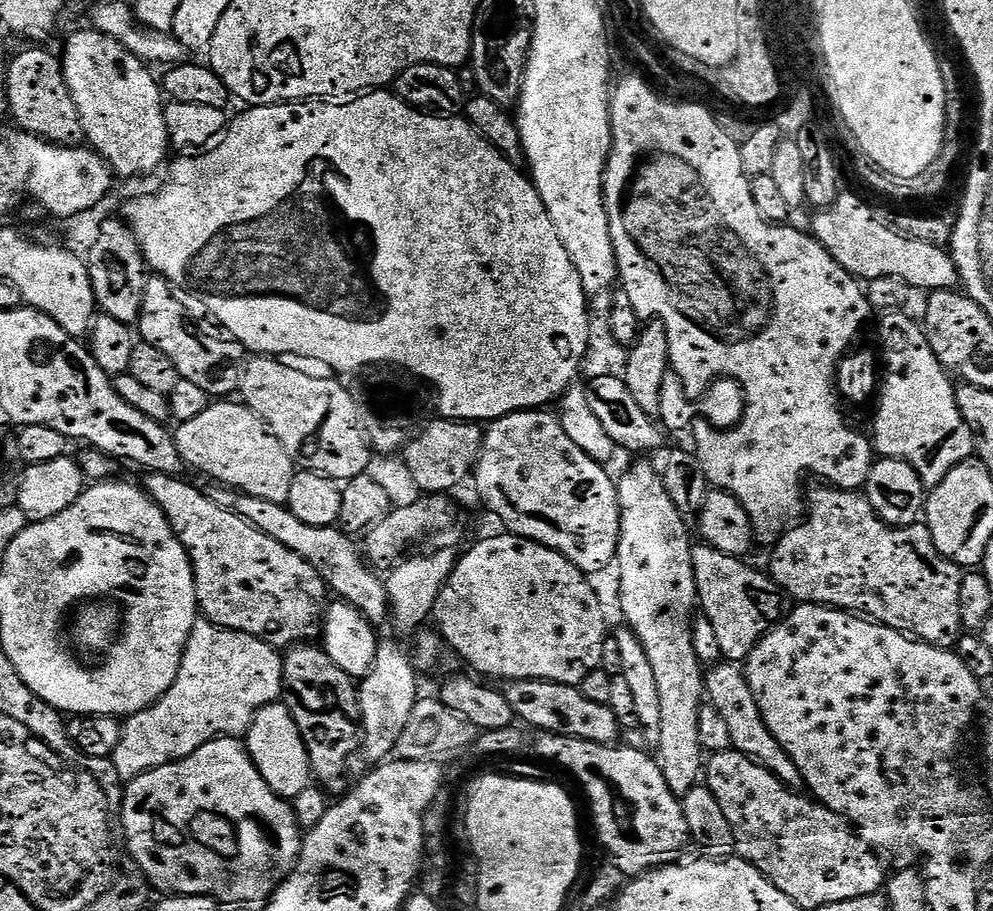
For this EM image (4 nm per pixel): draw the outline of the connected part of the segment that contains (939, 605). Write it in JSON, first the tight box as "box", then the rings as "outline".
{"box":[770,486,962,648],"outline":[[[820,486],[824,488],[807,489],[806,515],[799,521],[800,525],[789,527],[784,535],[775,541],[776,549],[772,552],[772,569],[770,575],[782,591],[789,597],[792,596],[800,604],[822,604],[830,608],[839,608],[853,614],[863,614],[877,624],[884,624],[926,644],[937,644],[939,648],[952,648],[962,635],[960,623],[960,595],[962,594],[962,569],[953,560],[947,560],[934,546],[934,538],[930,534],[927,523],[917,522],[909,524],[906,528],[894,528],[885,522],[881,516],[870,506],[867,495],[856,490],[838,488],[835,486]]]}

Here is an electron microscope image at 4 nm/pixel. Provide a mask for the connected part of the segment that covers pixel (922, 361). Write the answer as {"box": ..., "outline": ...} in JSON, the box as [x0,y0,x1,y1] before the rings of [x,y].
{"box":[870,310,976,490],"outline":[[[897,310],[879,317],[878,340],[883,347],[884,364],[890,370],[890,375],[886,377],[884,387],[880,390],[880,403],[876,405],[870,439],[881,457],[904,460],[914,466],[925,489],[931,490],[939,486],[942,478],[946,478],[946,474],[950,474],[954,466],[958,466],[963,460],[973,459],[976,443],[970,426],[966,426],[966,418],[962,418],[962,410],[958,410],[953,377],[944,371],[934,350],[930,350],[930,342],[923,327],[917,321],[915,324],[908,314],[907,311]]]}

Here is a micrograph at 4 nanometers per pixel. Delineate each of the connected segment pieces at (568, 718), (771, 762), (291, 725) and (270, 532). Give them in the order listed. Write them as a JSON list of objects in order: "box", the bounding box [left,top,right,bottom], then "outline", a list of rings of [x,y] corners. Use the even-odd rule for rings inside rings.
[{"box":[506,680,621,744],"outline":[[[513,680],[507,685],[506,695],[513,717],[521,725],[529,724],[532,728],[540,728],[536,730],[541,733],[573,736],[595,744],[612,744],[615,736],[621,735],[621,726],[608,706],[586,698],[586,694],[582,694],[577,685],[559,684],[549,680]]]},{"box":[704,662,802,789],"outline":[[[720,662],[707,669],[704,677],[707,703],[712,704],[722,714],[726,726],[730,730],[732,748],[757,760],[764,768],[769,768],[789,788],[799,789],[802,781],[798,766],[786,754],[786,750],[770,734],[770,726],[762,718],[762,710],[758,710],[758,702],[754,702],[754,690],[750,690],[748,675],[744,673],[743,667],[736,662]],[[712,668],[712,669],[711,669]]]},{"box":[246,702,314,801],"outline":[[[283,702],[267,704],[256,711],[252,725],[246,733],[246,747],[266,786],[270,786],[270,790],[274,790],[274,794],[278,794],[282,799],[295,801],[295,796],[302,795],[307,790],[308,783],[313,783],[314,773],[306,742],[302,742],[298,722],[294,722],[290,710]]]},{"box":[211,486,390,625],"outline":[[[216,486],[211,489],[213,502],[242,517],[247,524],[253,524],[262,534],[274,538],[274,542],[282,542],[294,554],[298,554],[306,562],[310,562],[320,572],[320,577],[329,589],[336,591],[339,599],[353,604],[360,613],[373,625],[387,621],[390,616],[388,606],[388,589],[385,581],[375,576],[373,569],[366,563],[361,549],[352,545],[353,537],[336,526],[306,526],[290,509],[282,504],[266,502],[266,498],[254,498],[234,488]]]}]

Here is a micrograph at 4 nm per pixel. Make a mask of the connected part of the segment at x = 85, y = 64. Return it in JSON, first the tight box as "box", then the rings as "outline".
{"box":[62,30,170,177],"outline":[[[87,30],[88,32],[76,32],[64,44],[64,52],[62,51],[62,63],[64,65],[64,77],[66,78],[66,86],[70,90],[70,94],[74,98],[74,106],[78,106],[78,114],[80,121],[84,127],[84,134],[87,143],[95,148],[97,152],[103,156],[104,161],[108,163],[108,167],[112,169],[117,177],[120,176],[140,176],[143,172],[152,172],[164,160],[164,155],[169,155],[170,145],[168,142],[168,131],[166,130],[166,118],[164,117],[165,97],[162,95],[161,85],[152,77],[153,69],[145,64],[143,60],[139,60],[133,52],[126,50],[126,46],[122,46],[114,38],[110,38],[106,34],[95,30]]]}

